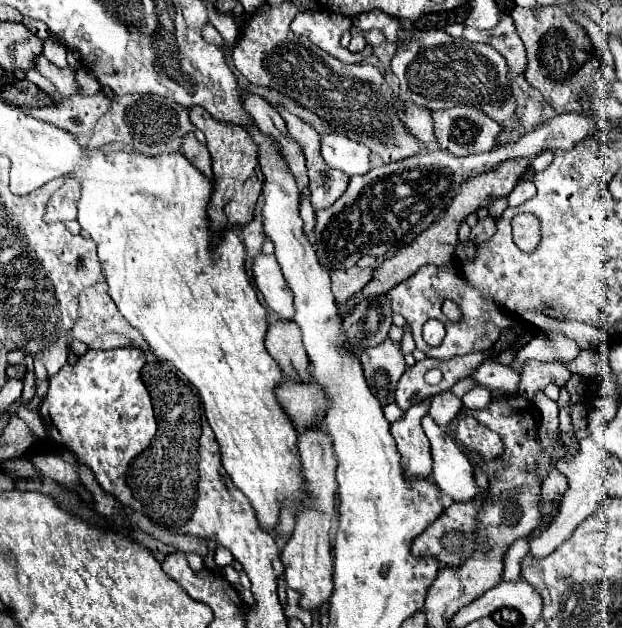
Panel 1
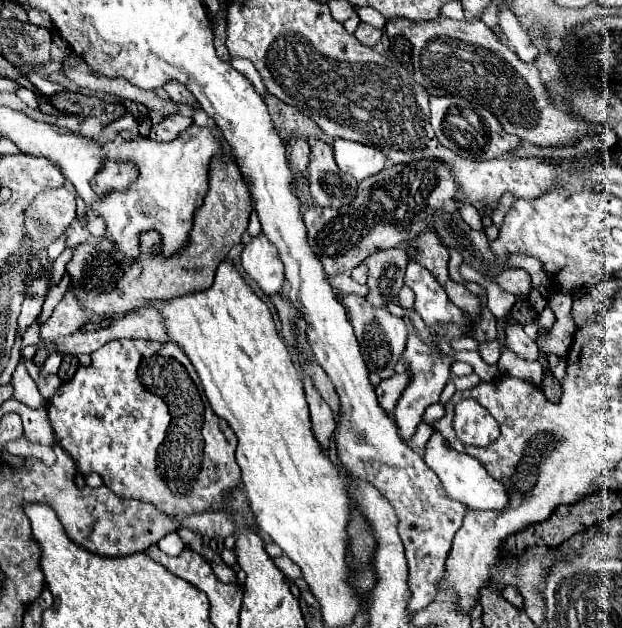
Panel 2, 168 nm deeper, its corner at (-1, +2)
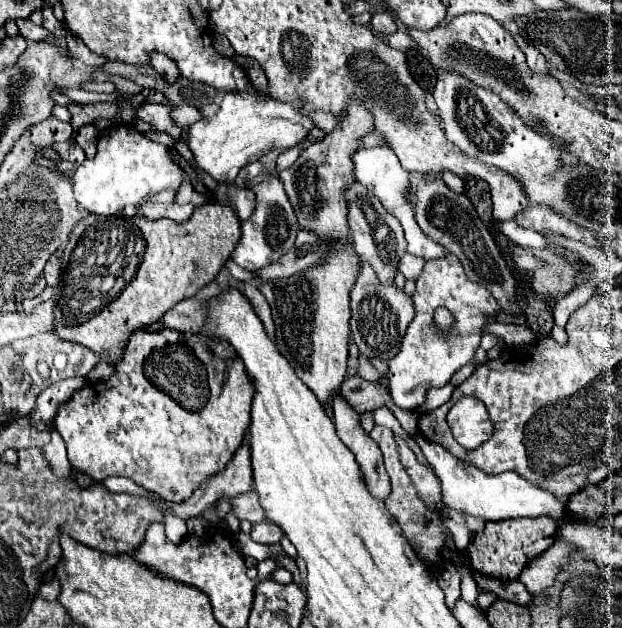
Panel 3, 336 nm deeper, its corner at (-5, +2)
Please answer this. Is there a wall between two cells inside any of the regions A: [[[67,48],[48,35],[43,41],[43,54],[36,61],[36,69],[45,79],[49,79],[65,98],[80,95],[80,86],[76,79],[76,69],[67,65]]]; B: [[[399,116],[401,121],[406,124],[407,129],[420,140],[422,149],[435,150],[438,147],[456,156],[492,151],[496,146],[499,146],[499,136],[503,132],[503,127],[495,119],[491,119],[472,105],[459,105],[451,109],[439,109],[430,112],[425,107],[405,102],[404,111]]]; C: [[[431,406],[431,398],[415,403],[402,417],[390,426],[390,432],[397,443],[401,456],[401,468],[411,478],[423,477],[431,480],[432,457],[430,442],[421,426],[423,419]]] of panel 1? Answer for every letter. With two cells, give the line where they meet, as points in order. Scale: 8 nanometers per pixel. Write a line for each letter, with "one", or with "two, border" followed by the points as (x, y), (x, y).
A: two, border (42, 54), (58, 66), (67, 66)
B: two, border (431, 112), (433, 135), (438, 146)
C: one

